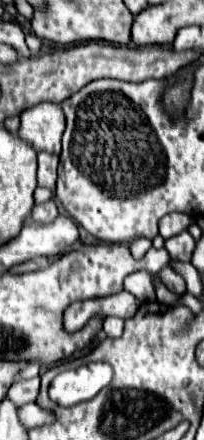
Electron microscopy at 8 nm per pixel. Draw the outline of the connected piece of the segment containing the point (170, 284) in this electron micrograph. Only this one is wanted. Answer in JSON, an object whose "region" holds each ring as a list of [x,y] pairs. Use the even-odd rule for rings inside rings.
{"region":[[[165,266],[165,268],[159,272],[159,278],[163,280],[163,284],[165,284],[171,292],[183,294],[183,278],[181,278],[177,272],[173,272],[169,266]]]}

